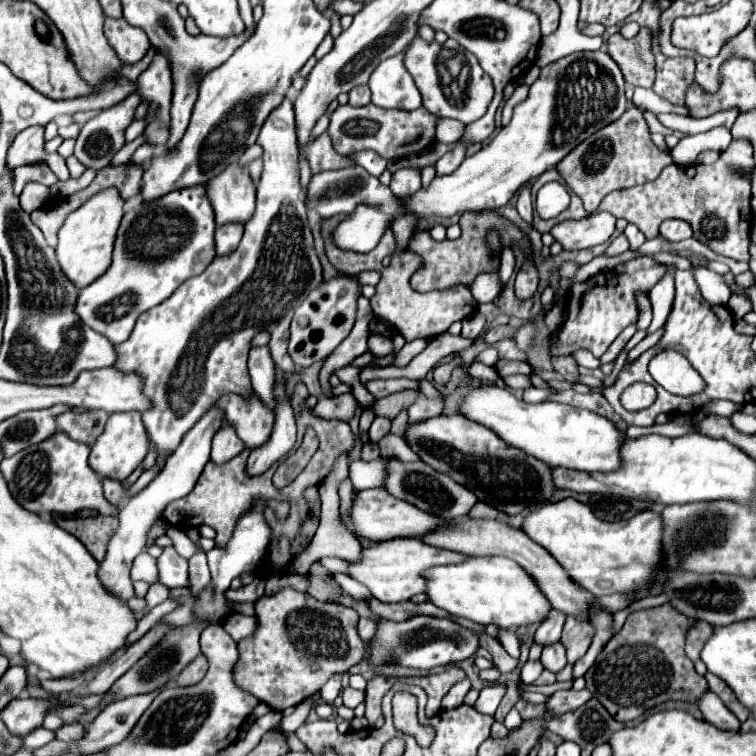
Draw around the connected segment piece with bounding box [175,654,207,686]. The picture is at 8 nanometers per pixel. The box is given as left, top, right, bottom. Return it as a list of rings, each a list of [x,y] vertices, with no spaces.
[[[199,654],[175,680],[177,686],[189,686],[189,684],[197,684],[203,676],[207,674],[207,658],[203,654]]]

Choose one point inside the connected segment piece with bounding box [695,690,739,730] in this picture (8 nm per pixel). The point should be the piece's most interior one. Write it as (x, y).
(714, 710)

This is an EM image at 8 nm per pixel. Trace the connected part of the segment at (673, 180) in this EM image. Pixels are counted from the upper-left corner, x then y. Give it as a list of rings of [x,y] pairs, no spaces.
[[[745,138],[731,140],[729,148],[721,152],[715,164],[667,166],[653,182],[607,194],[601,200],[597,212],[609,212],[615,218],[625,218],[627,222],[635,224],[647,238],[655,238],[659,234],[659,224],[663,220],[681,218],[693,226],[695,238],[717,254],[729,256],[733,260],[749,260],[749,232],[753,222],[749,204],[749,172],[753,172],[754,168],[751,144]]]

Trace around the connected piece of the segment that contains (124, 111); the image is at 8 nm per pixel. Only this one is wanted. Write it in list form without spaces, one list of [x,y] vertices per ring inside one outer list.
[[[133,92],[123,102],[115,104],[115,106],[103,110],[103,112],[99,112],[93,120],[89,120],[81,128],[81,132],[79,132],[79,138],[77,138],[77,144],[75,144],[75,158],[85,168],[93,168],[93,170],[109,166],[111,160],[113,160],[113,156],[125,146],[125,130],[133,122],[133,116],[135,116],[135,110],[137,110],[139,104],[141,104],[141,96],[137,92]]]

